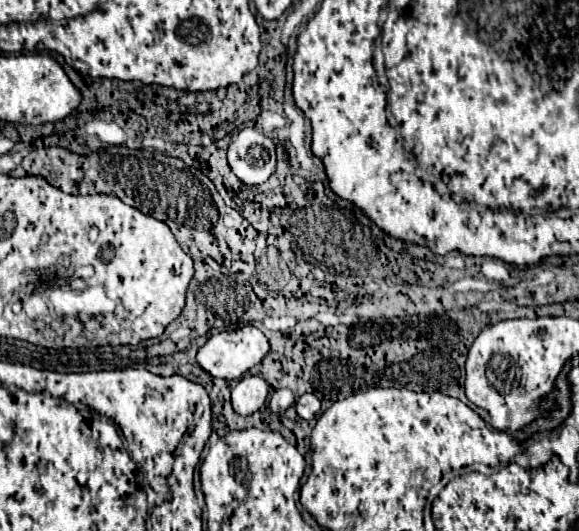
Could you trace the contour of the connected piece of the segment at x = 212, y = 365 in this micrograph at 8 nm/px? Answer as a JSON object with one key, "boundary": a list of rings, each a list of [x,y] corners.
{"boundary":[[[244,325],[234,331],[222,331],[218,335],[212,335],[198,351],[198,363],[212,377],[230,381],[230,379],[240,379],[248,369],[258,365],[266,357],[268,351],[270,351],[270,343],[266,335],[254,325]]]}

